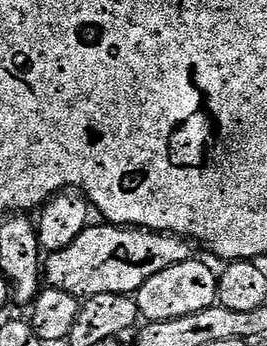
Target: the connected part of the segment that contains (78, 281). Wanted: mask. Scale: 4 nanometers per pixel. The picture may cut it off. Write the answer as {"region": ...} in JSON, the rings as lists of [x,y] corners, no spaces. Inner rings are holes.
{"region":[[[97,223],[87,226],[70,248],[45,257],[44,276],[51,287],[79,298],[121,292],[137,294],[152,274],[160,274],[168,266],[191,259],[189,239],[168,232],[149,232],[147,228]]]}

